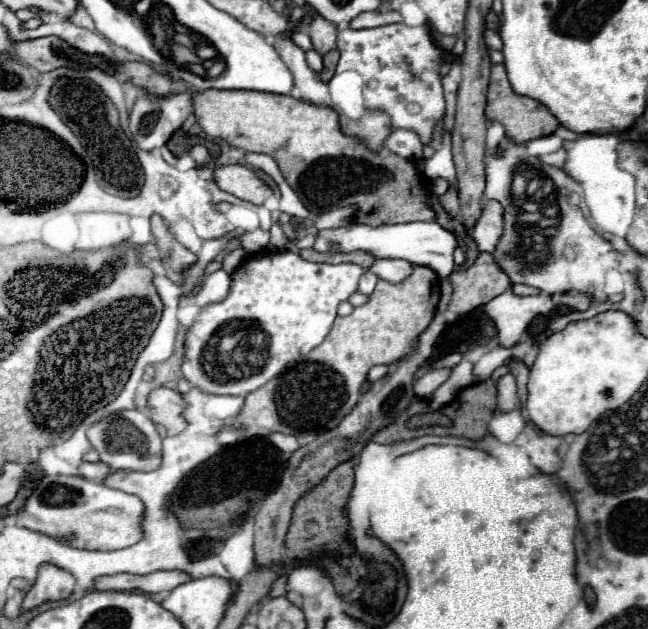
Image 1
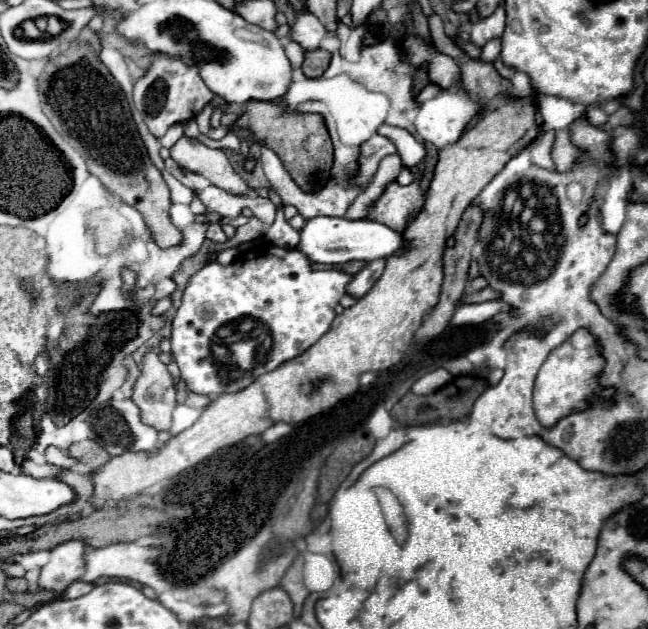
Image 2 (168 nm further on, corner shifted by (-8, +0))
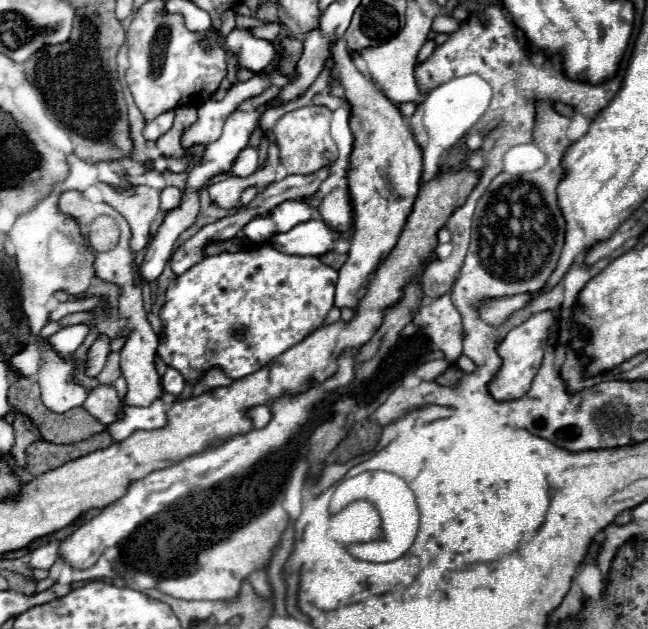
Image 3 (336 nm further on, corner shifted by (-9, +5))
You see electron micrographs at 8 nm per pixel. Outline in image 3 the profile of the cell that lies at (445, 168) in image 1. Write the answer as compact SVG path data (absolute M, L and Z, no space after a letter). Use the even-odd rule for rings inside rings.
M440 15L437 16L432 24L432 30L436 33L450 34L460 28L460 22L451 16Z

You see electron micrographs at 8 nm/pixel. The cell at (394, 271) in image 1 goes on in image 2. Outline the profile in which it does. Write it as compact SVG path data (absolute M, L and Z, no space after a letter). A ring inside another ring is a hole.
M267 243L251 245L247 251L239 253L231 265L223 267L213 261L191 277L183 293L183 303L173 317L173 357L161 353L159 358L163 363L169 363L171 359L177 361L181 381L185 381L187 389L193 393L219 397L247 389L257 377L303 355L331 329L337 315L335 307L347 293L351 279L353 275L339 269L313 271L299 249L281 249Z

